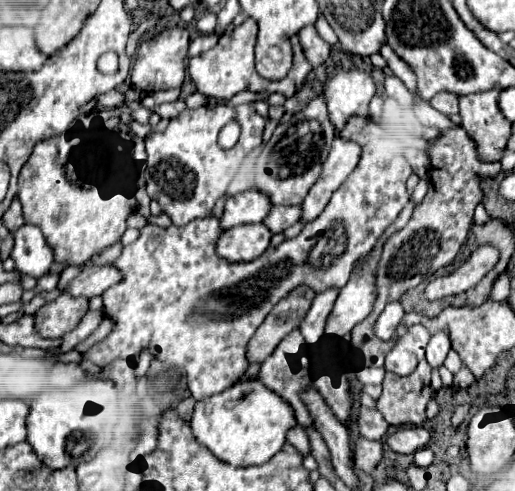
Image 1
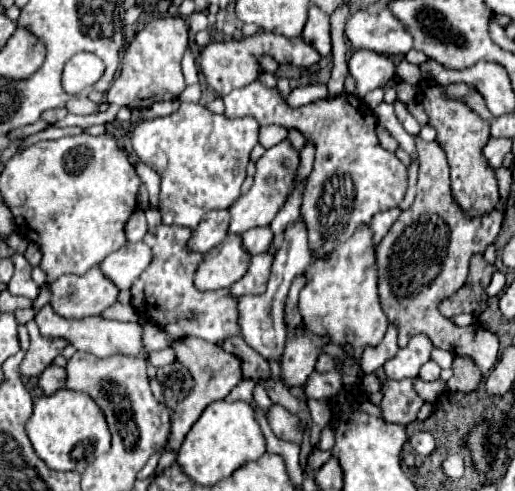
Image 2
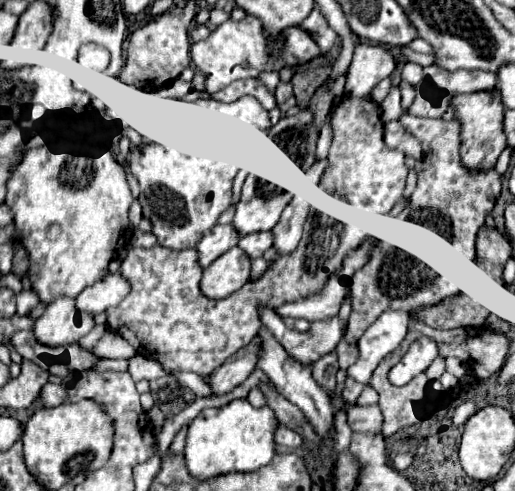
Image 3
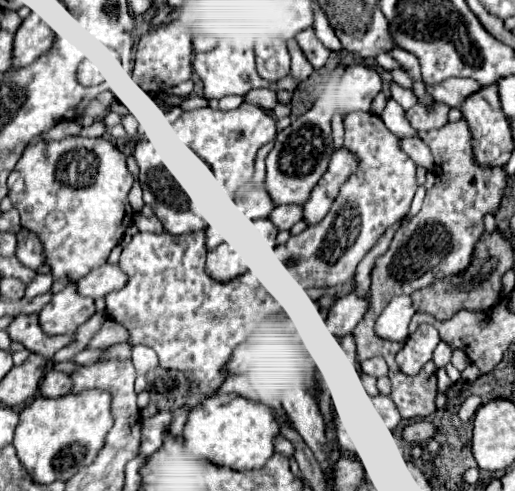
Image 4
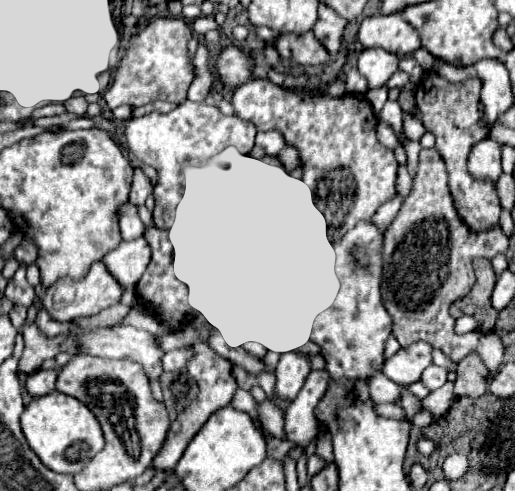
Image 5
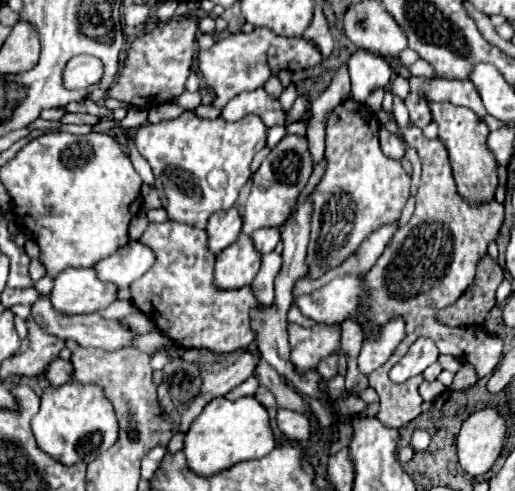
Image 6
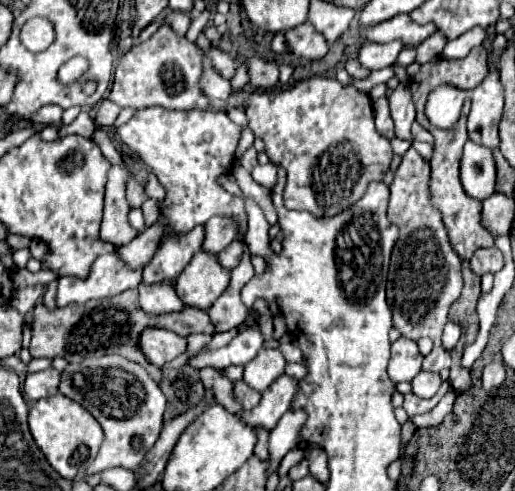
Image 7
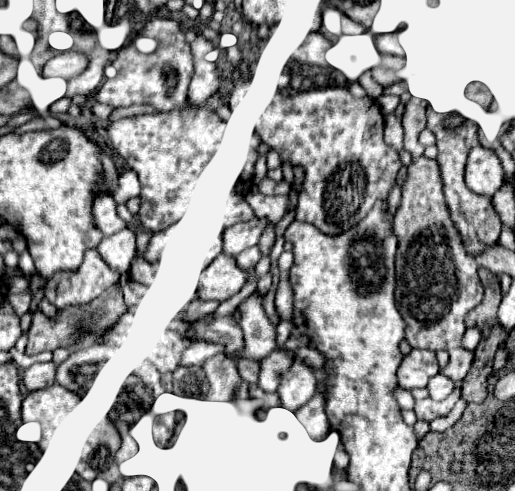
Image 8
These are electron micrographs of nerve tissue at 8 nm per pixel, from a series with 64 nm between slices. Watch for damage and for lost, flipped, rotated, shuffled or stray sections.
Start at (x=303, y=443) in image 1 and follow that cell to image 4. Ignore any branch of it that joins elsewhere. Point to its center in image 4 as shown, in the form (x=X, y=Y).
(x=283, y=445)

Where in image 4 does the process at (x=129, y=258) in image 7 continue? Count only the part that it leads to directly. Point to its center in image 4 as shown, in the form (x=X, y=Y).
(x=101, y=281)

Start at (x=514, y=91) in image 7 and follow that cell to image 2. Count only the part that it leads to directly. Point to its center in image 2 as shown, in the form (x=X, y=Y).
(x=503, y=127)

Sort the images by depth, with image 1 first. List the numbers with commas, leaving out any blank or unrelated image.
1, 4, 3, 6, 2, 5, 8, 7

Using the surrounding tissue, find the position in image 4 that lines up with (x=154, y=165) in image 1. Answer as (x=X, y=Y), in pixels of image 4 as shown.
(x=146, y=174)

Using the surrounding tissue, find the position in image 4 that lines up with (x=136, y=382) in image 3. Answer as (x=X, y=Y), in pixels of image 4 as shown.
(x=134, y=372)

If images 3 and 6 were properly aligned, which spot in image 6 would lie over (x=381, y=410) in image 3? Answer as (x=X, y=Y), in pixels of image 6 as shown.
(x=383, y=407)

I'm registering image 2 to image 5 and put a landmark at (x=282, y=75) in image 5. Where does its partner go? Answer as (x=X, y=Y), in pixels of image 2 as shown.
(x=276, y=73)

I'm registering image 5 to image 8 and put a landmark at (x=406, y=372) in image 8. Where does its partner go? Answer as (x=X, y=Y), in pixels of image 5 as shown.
(x=396, y=368)

